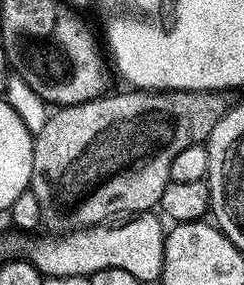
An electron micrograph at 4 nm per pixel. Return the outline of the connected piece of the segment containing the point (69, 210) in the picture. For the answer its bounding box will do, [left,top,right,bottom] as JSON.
[29,88,228,235]

